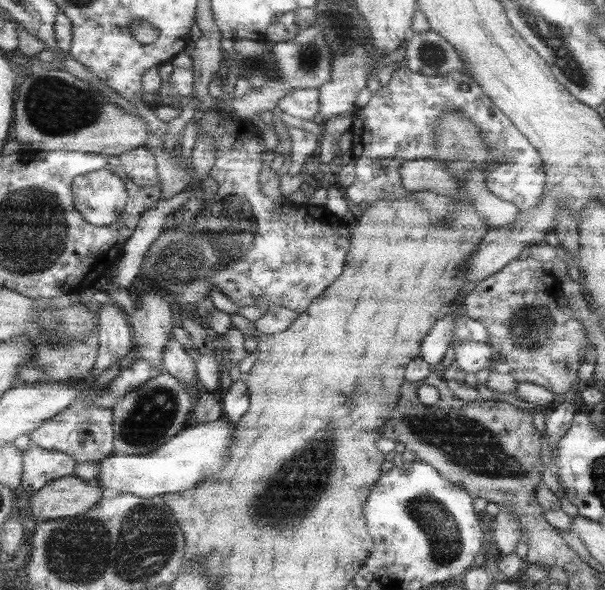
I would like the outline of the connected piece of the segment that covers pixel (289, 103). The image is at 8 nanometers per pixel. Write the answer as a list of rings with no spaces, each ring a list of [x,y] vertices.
[[[314,87],[297,88],[281,98],[279,107],[282,113],[310,121],[319,113],[319,89]]]

